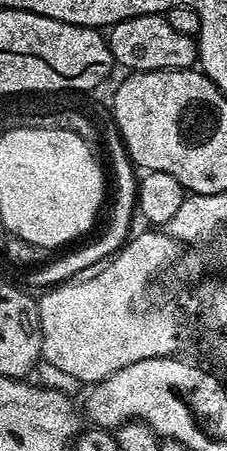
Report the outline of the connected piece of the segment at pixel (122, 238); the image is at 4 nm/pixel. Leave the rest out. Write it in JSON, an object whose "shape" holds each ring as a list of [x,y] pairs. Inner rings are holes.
{"shape":[[[113,136],[113,139],[109,142],[109,162],[113,165],[113,174],[111,170],[111,202],[113,198],[113,211],[109,214],[109,223],[106,224],[105,231],[98,238],[90,237],[88,239],[90,242],[86,246],[78,245],[76,248],[66,249],[62,253],[66,253],[62,258],[54,257],[52,260],[30,269],[28,274],[31,285],[41,286],[40,288],[52,288],[60,283],[76,279],[78,276],[100,267],[102,263],[112,258],[125,245],[131,234],[129,225],[132,224],[133,214],[135,218],[135,211],[137,210],[136,193],[139,174],[133,163],[130,162],[129,154],[125,151],[125,143],[121,141],[120,137]],[[77,248],[78,250],[73,250]]]}

